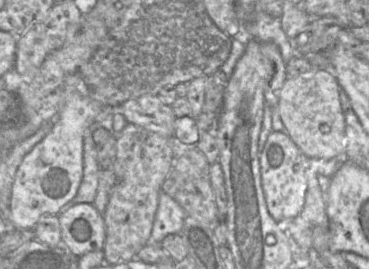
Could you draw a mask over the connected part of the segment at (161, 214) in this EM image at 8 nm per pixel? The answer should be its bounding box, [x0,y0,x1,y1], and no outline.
[150,190,186,244]

